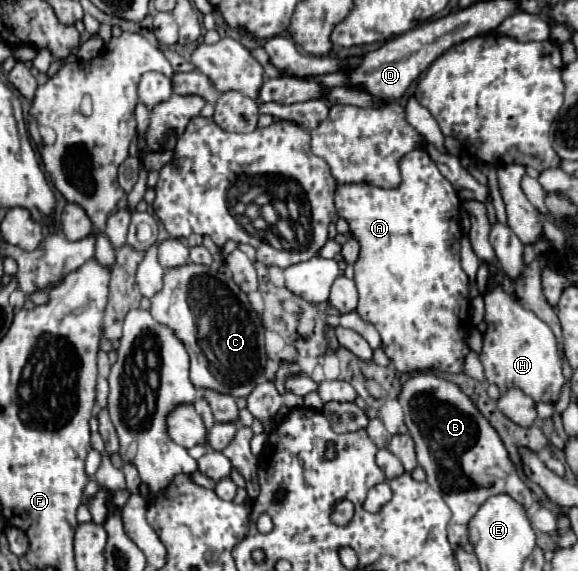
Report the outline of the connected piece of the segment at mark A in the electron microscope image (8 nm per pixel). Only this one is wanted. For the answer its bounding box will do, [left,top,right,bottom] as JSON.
[335,149,469,373]

